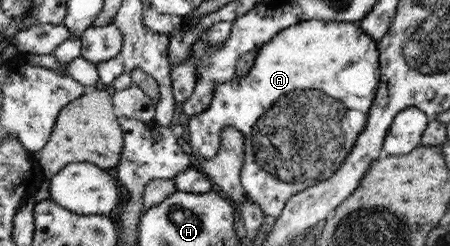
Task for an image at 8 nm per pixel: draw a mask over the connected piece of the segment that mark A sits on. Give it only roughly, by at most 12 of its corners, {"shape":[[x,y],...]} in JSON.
{"shape":[[310,20],[188,118],[192,156],[244,134],[246,199],[277,218],[366,127],[377,44]]}

